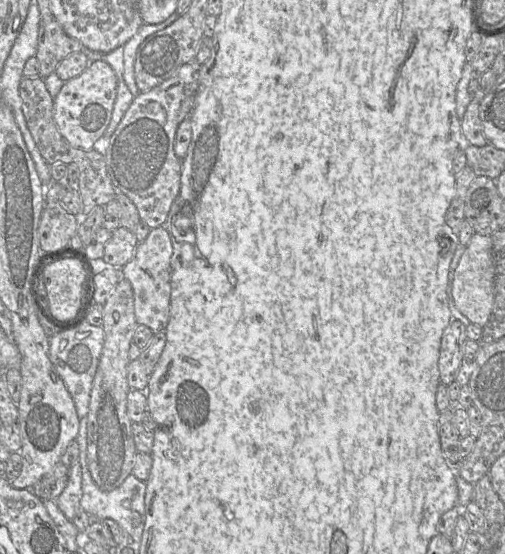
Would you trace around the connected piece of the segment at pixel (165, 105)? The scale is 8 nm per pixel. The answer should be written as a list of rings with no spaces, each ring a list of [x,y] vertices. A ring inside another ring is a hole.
[[[182,65],[169,79],[134,97],[110,139],[104,154],[107,172],[114,189],[120,190],[135,205],[149,228],[161,227],[180,194],[182,160],[174,152],[179,124],[190,117],[199,89],[201,65]]]

